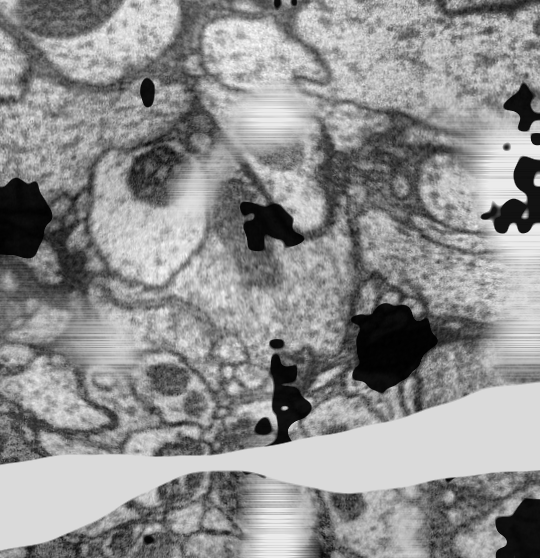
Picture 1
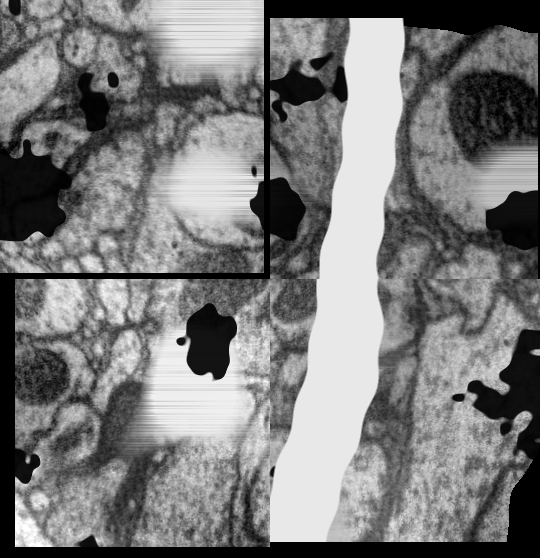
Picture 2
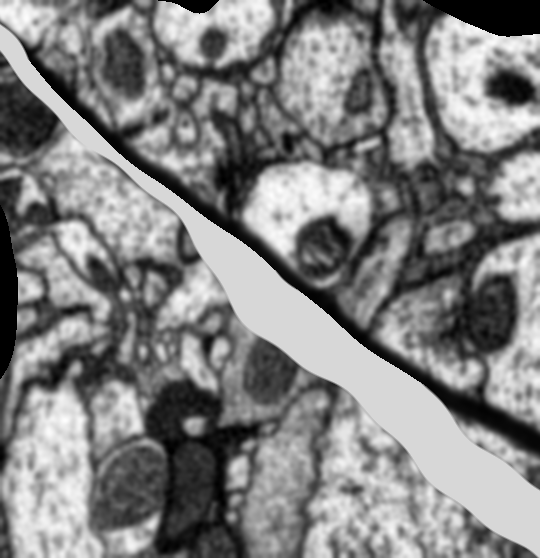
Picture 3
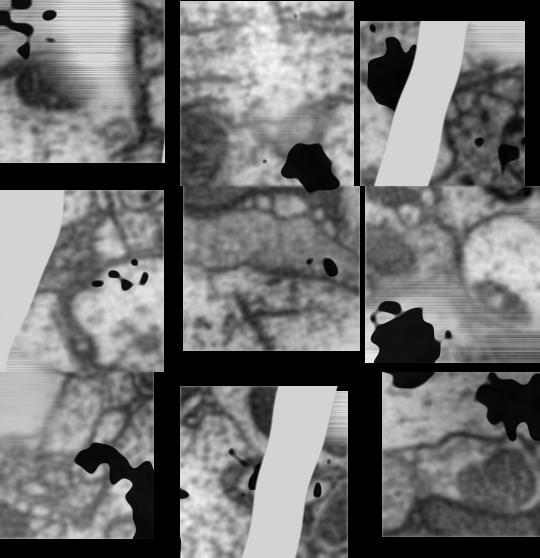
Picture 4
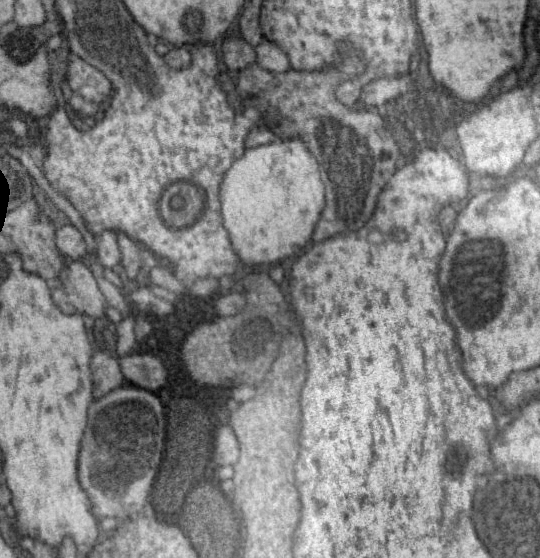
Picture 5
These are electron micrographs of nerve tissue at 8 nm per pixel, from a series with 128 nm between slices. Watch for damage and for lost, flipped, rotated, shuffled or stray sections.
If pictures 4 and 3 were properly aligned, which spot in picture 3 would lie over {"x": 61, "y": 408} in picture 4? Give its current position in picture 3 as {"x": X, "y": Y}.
{"x": 69, "y": 322}

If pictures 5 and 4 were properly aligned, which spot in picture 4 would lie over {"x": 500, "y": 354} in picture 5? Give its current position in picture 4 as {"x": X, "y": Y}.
{"x": 348, "y": 132}

